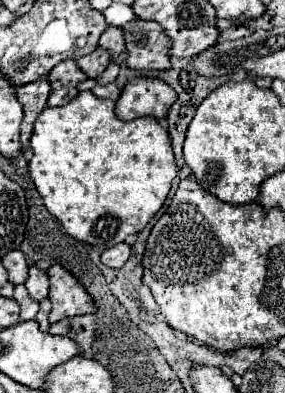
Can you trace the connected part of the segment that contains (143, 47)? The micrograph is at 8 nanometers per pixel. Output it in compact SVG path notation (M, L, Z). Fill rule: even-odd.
M134 18L122 26L128 58L132 70L168 70L170 68L170 40L156 22Z

